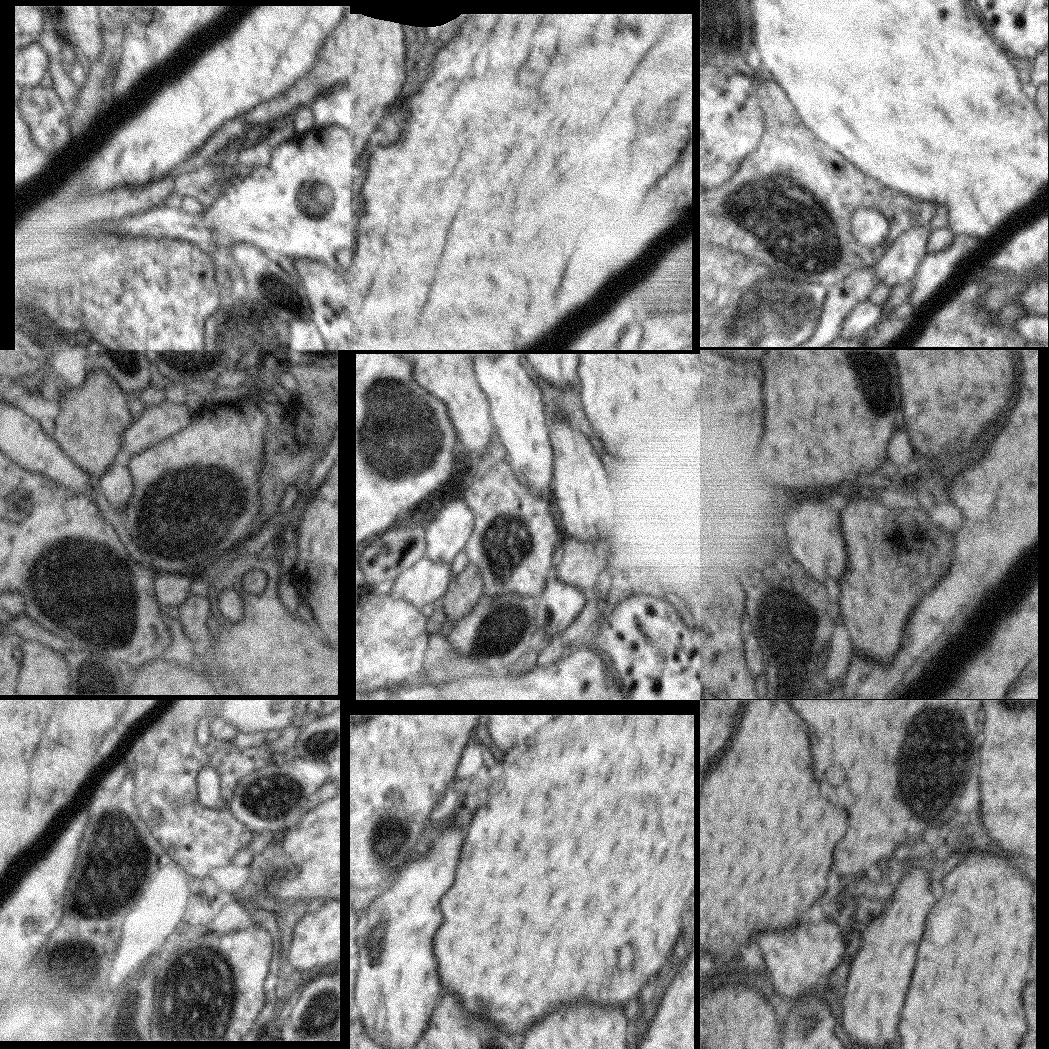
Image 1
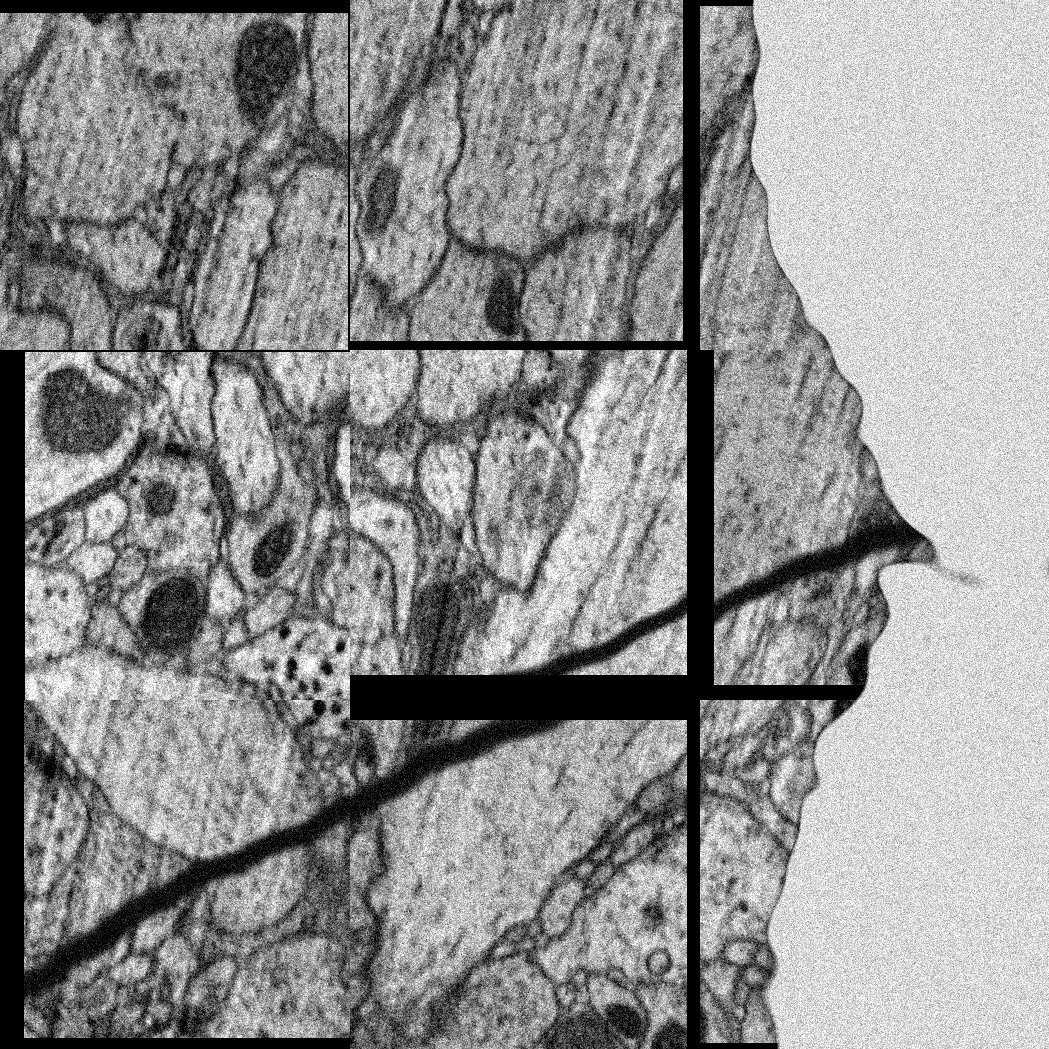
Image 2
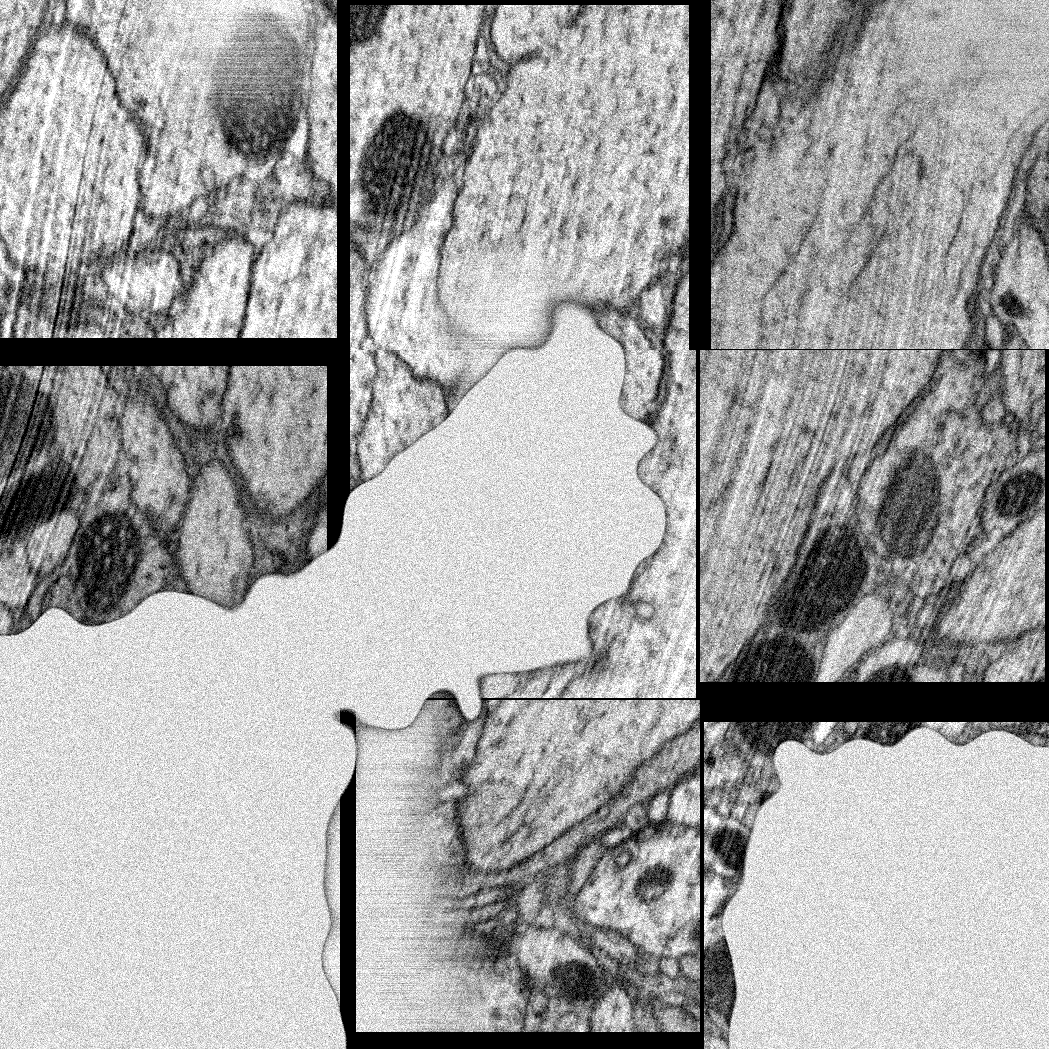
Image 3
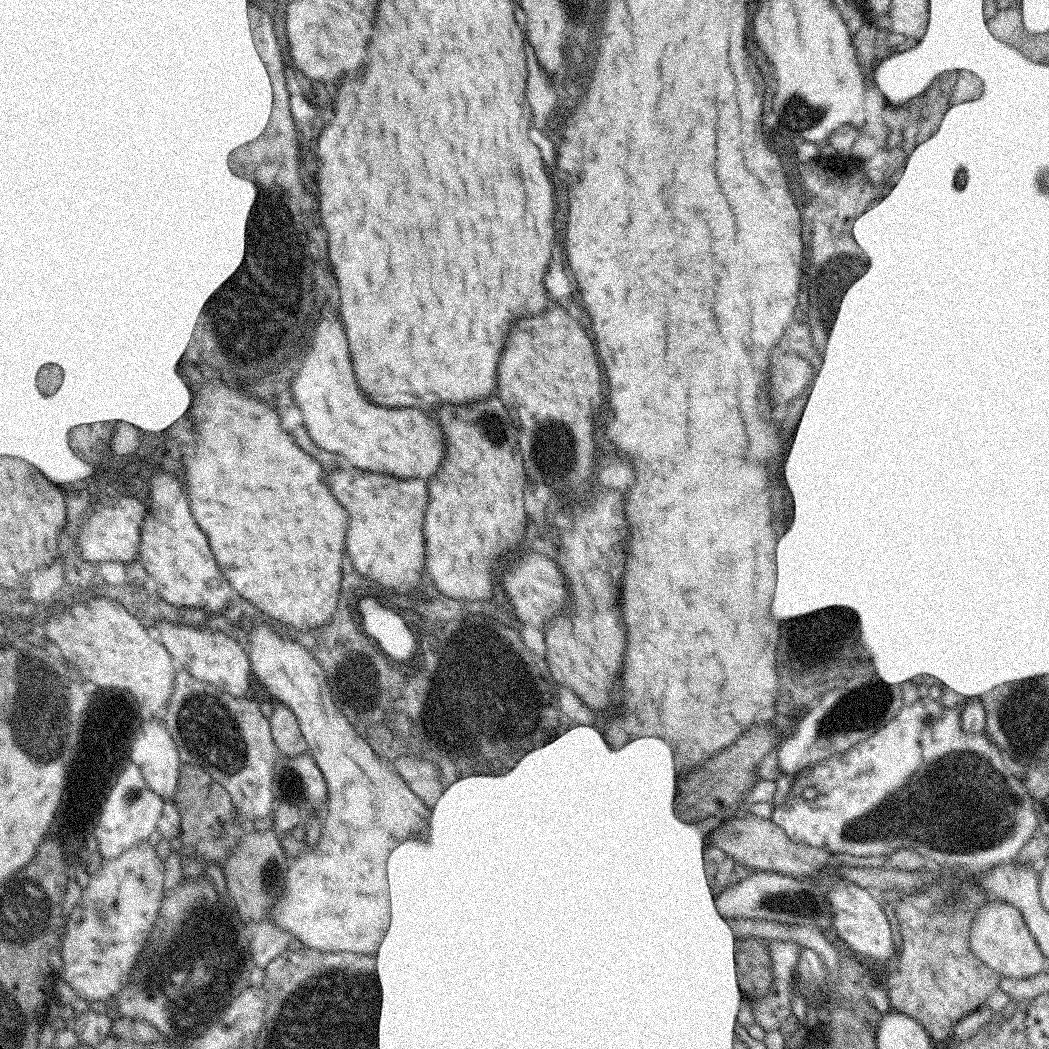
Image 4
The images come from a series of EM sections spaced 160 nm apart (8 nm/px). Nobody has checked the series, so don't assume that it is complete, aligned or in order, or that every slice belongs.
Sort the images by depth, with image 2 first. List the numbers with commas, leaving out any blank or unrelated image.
2, 1, 3, 4

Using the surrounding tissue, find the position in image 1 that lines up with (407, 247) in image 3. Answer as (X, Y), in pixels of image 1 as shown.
(391, 937)

